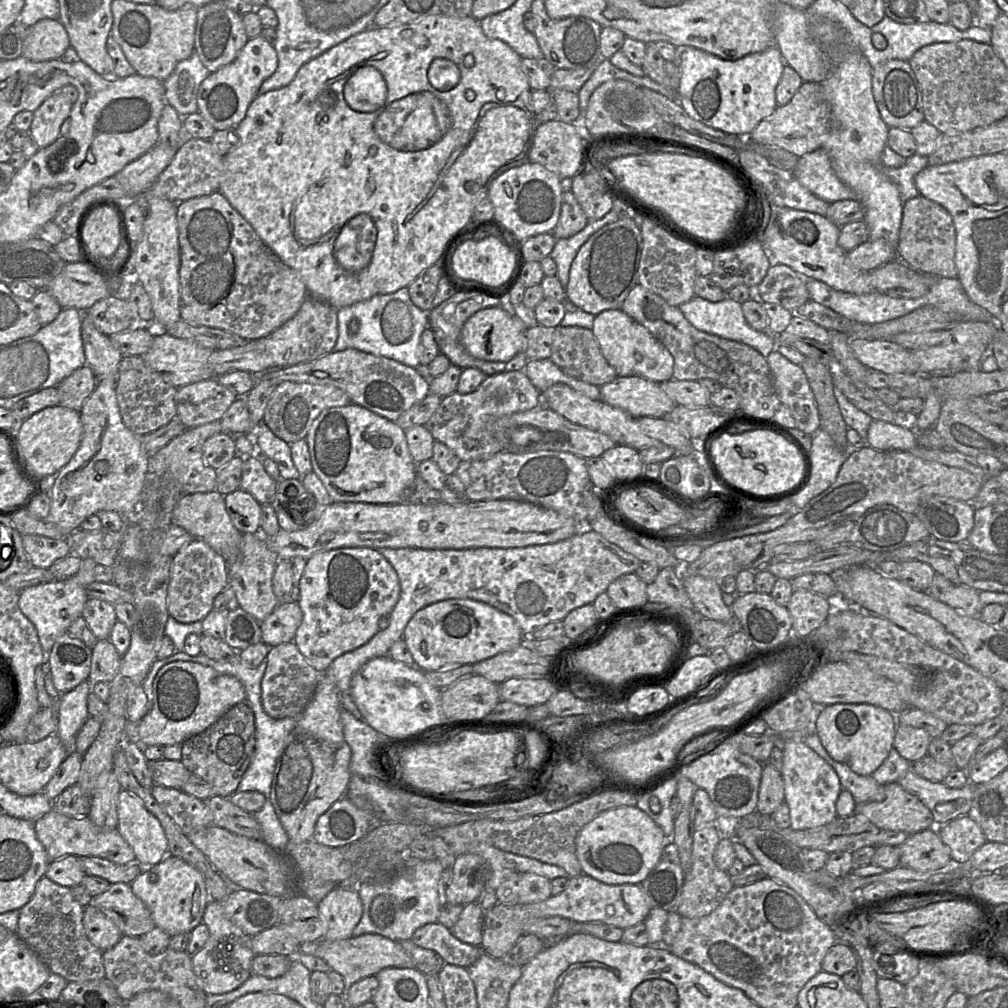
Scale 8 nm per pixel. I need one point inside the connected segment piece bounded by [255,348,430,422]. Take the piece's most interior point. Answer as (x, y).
(388, 388)

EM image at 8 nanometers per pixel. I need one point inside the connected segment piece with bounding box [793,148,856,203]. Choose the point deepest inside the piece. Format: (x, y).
(814, 171)

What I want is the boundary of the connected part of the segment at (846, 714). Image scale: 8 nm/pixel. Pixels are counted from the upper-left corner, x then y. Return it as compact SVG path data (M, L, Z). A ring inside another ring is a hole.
M832 704L821 708L816 733L829 755L860 776L870 776L888 757L896 733L896 715L870 704Z

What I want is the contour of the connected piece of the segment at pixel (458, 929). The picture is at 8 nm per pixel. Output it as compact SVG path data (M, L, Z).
M479 901L464 905L458 921L450 929L451 933L461 942L481 946L484 915Z

